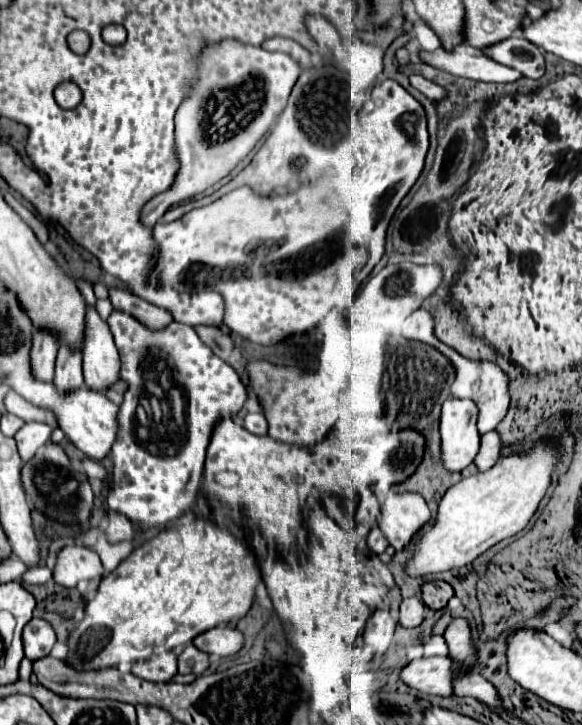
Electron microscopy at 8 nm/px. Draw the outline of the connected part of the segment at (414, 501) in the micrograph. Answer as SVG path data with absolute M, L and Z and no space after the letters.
M414 492L397 493L385 500L385 518L381 530L387 534L395 550L405 550L415 534L431 520L429 506L423 497Z

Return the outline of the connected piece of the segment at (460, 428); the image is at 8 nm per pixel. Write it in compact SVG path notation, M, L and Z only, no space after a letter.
M451 398L441 412L443 464L447 470L463 470L473 464L481 434L477 430L477 406L473 400Z

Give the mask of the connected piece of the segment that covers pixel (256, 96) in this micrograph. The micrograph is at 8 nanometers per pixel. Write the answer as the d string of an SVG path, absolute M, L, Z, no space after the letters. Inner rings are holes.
M223 40L207 46L199 60L199 82L175 114L175 142L181 170L171 190L151 198L143 206L141 224L149 228L155 226L169 206L205 192L227 176L283 112L299 74L297 62L283 52L267 52L261 46L241 44L237 40ZM251 78L253 88L237 88ZM225 94L231 94L231 98Z

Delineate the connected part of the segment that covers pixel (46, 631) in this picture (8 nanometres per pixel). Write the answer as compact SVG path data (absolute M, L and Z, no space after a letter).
M31 618L29 624L23 628L23 652L29 660L39 660L49 656L55 644L55 632L51 624L43 618Z

